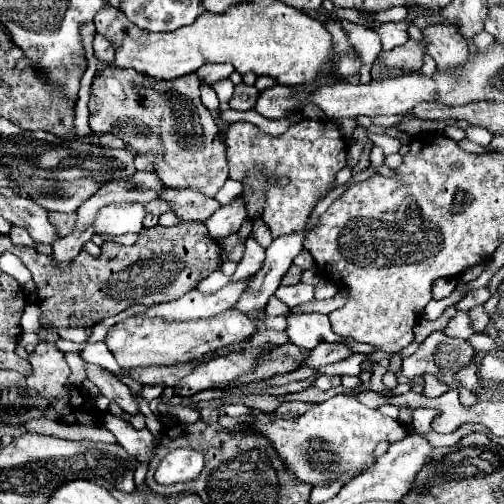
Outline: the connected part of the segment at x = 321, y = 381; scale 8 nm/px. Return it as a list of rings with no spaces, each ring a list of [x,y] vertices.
[[[320,375],[314,381],[314,387],[318,387],[318,389],[330,389],[334,385],[340,385],[340,377],[338,375]]]

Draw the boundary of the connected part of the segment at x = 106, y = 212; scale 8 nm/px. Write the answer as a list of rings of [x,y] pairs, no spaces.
[[[112,203],[102,207],[94,227],[98,235],[126,235],[144,229],[146,207],[142,203]]]

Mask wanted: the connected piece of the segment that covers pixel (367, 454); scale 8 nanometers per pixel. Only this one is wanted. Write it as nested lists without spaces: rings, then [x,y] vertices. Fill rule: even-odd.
[[[336,395],[328,401],[312,403],[310,411],[290,419],[280,419],[274,413],[256,409],[256,415],[250,415],[250,421],[240,423],[234,431],[248,433],[250,429],[258,429],[262,437],[268,437],[270,445],[274,445],[282,461],[286,461],[290,473],[294,473],[298,481],[310,481],[312,487],[330,485],[334,481],[344,485],[350,477],[356,477],[362,469],[370,469],[370,465],[374,465],[374,449],[380,441],[392,445],[408,435],[400,421],[382,415],[378,409],[366,407],[352,395]]]

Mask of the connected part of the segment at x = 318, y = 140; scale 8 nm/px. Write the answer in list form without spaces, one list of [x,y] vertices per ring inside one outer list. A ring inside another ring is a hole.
[[[302,119],[284,135],[262,133],[252,123],[232,123],[226,133],[226,149],[230,179],[244,181],[246,173],[252,173],[256,165],[262,167],[262,175],[266,181],[266,203],[262,219],[270,227],[272,237],[302,231],[308,223],[312,207],[322,195],[328,193],[334,183],[334,175],[346,165],[346,141],[328,119]],[[268,177],[274,177],[276,183],[270,183]],[[282,177],[288,177],[286,185],[280,183]]]

